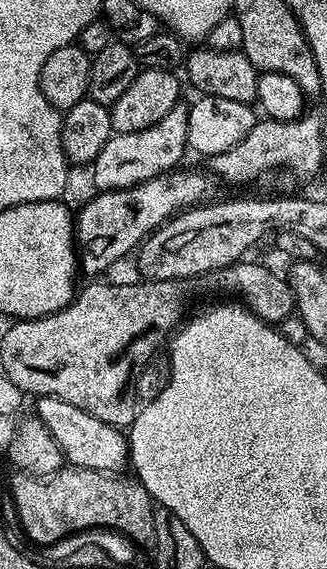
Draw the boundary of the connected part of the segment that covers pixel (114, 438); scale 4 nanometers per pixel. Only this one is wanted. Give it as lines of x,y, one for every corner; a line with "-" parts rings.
39,397
35,404
37,420
43,423
43,427
47,427
61,448
62,458
70,466
114,475
120,474
124,465
126,468
129,461
129,438
118,426
103,423
103,419
95,419
95,415
87,415
87,411
58,397

